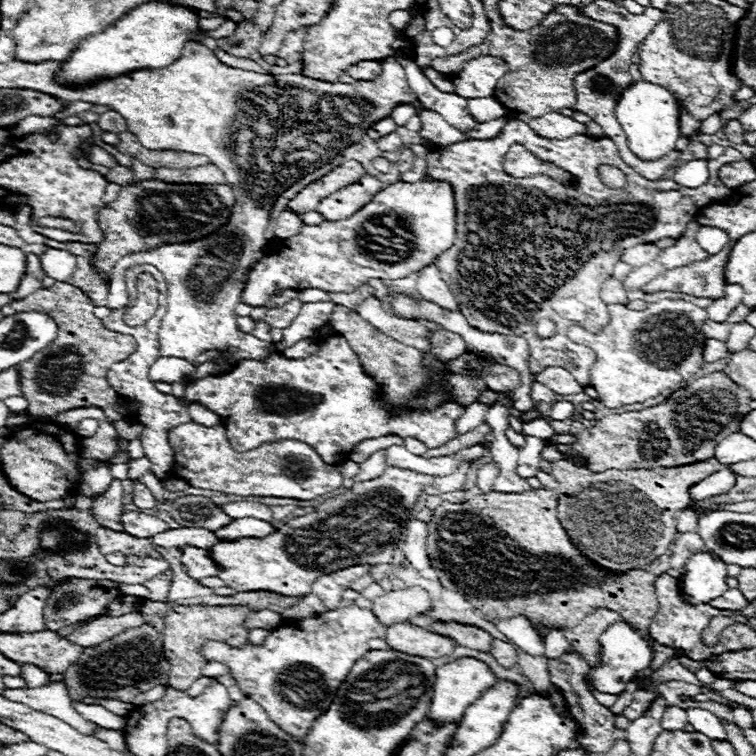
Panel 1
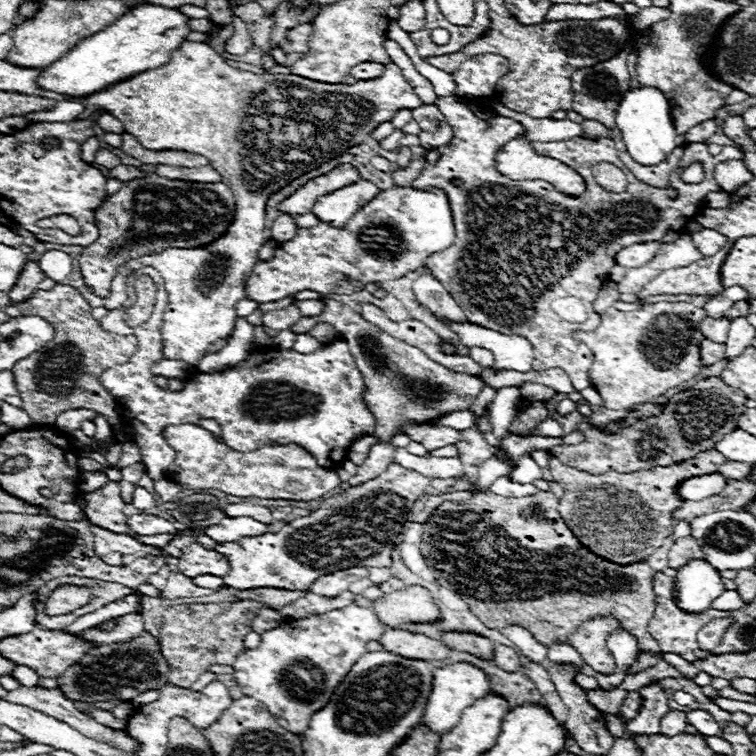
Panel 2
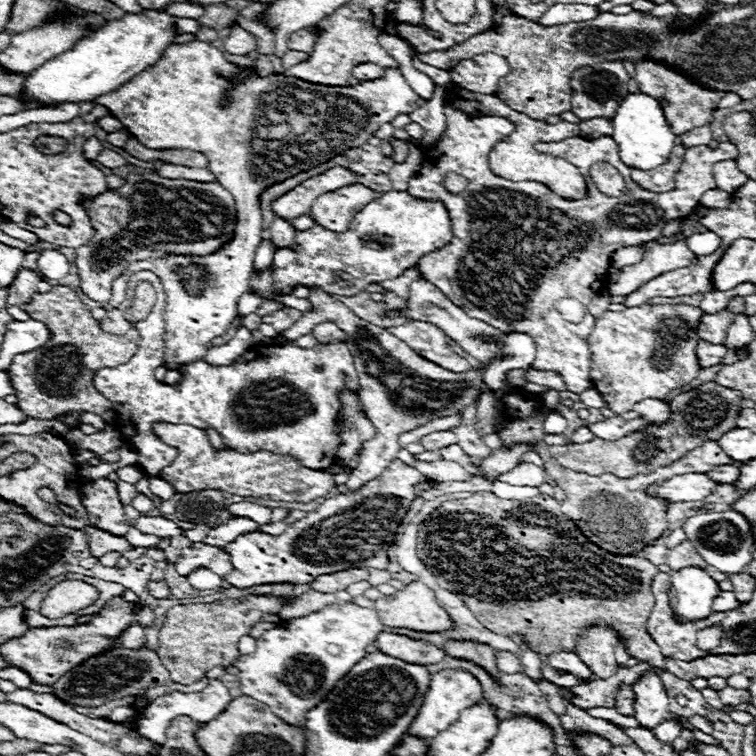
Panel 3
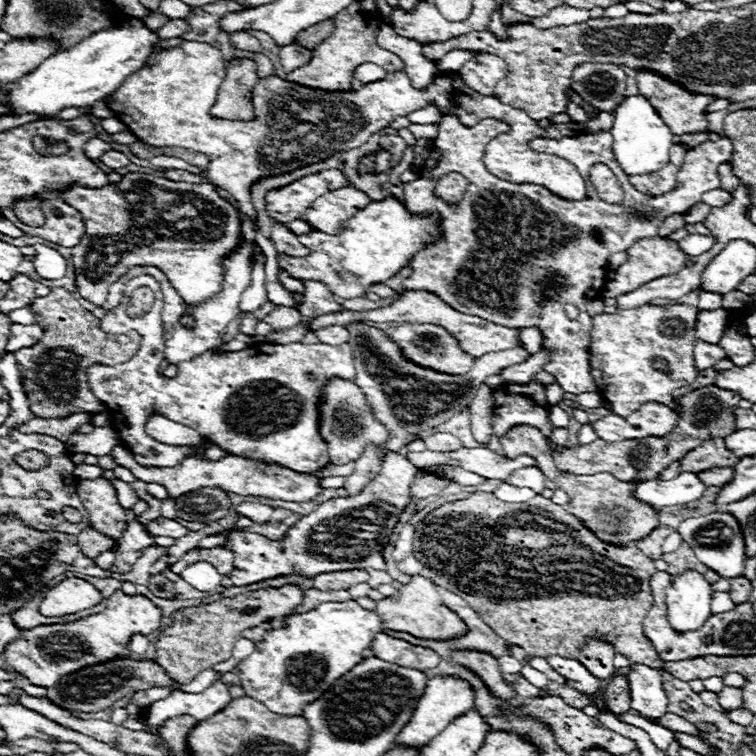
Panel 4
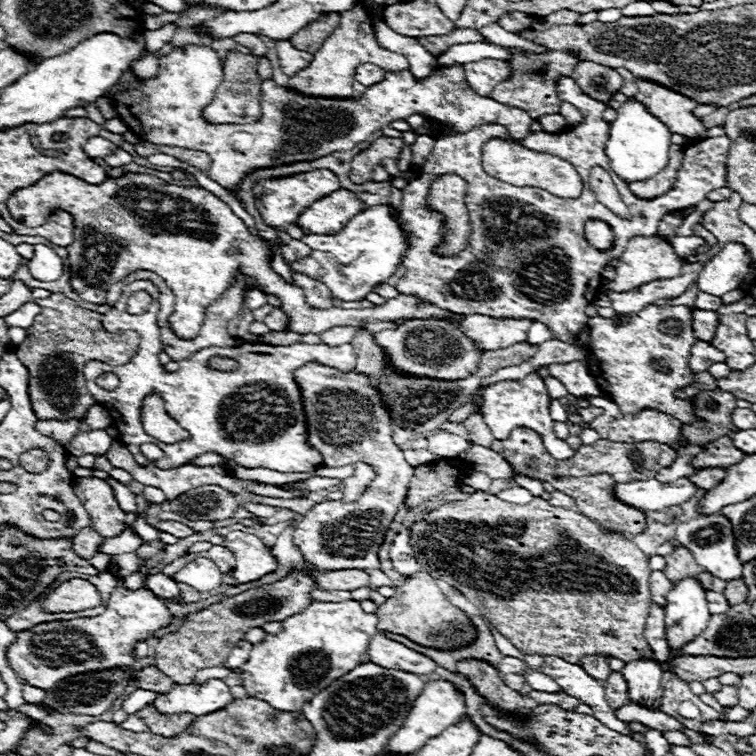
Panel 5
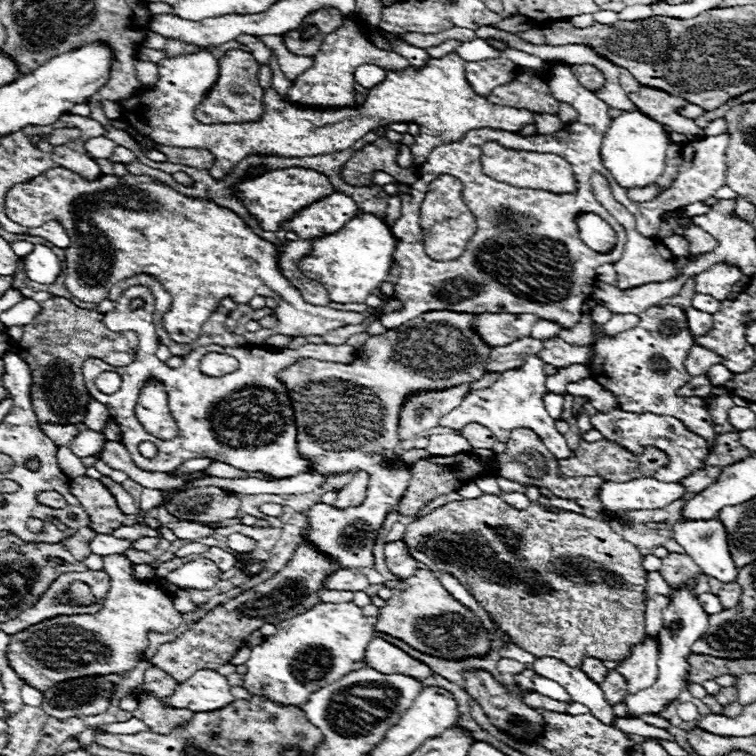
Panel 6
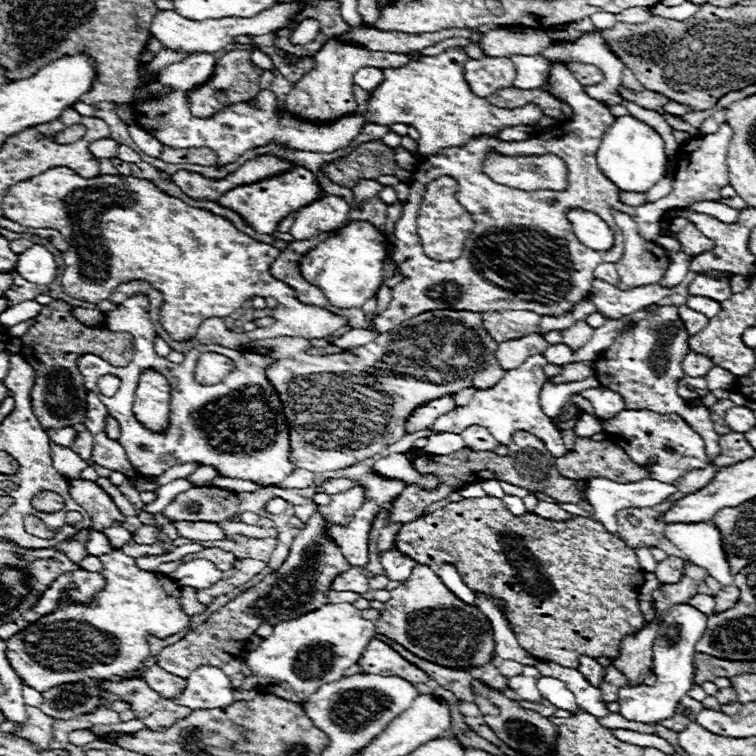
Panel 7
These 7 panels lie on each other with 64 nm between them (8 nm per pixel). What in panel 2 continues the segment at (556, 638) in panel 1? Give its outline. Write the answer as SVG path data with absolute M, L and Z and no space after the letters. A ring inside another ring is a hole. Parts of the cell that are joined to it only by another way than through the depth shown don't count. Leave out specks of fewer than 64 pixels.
M556 642L556 644L552 644L550 648L548 648L548 656L546 656L550 662L562 662L562 664L568 664L568 662L572 662L572 664L576 664L578 668L586 668L586 664L582 662L582 658L576 654L576 650L570 646L570 644L560 644L560 642Z

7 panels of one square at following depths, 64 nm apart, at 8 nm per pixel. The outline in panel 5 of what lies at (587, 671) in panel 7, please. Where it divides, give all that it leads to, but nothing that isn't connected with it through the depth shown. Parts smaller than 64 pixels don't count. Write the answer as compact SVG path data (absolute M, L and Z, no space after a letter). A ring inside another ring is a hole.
M596 654L596 656L582 656L580 664L582 664L582 668L586 668L586 672L590 672L590 676L594 676L596 680L602 680L602 682L612 674L610 658L604 656L604 654L602 656L600 654Z

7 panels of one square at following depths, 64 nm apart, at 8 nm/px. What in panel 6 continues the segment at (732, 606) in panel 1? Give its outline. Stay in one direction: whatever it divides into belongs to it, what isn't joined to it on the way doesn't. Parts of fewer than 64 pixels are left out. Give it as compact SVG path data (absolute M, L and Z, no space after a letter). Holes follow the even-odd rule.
M712 592L700 594L700 598L698 598L698 600L702 600L702 606L704 606L704 608L706 608L706 612L710 612L710 614L718 614L718 612L722 612L722 610L724 610L724 606L722 606L720 598L718 598L716 594L712 594Z

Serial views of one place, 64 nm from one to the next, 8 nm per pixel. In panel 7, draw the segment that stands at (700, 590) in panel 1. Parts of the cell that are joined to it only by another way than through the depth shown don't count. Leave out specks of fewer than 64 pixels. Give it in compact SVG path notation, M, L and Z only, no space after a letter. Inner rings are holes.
M674 604L666 610L664 620L658 626L658 638L654 642L654 674L656 684L654 686L636 686L636 688L622 688L618 702L620 702L620 714L628 720L638 720L644 724L656 724L664 718L670 718L676 712L678 702L686 696L686 692L694 686L694 664L692 656L696 654L694 644L702 638L706 630L708 616L696 610L690 604Z

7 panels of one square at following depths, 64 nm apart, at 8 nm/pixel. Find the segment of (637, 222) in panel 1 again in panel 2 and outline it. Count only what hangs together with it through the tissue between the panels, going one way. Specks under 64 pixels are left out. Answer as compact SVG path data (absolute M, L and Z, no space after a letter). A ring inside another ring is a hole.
M386 40L386 50L392 62L404 72L414 94L424 104L436 104L456 134L448 146L424 152L424 172L412 184L416 188L444 188L456 224L454 244L430 256L426 266L430 270L446 270L442 282L446 282L446 288L452 294L462 294L462 308L470 322L502 334L526 336L534 346L532 370L562 368L574 380L576 390L588 388L588 370L594 362L594 354L586 344L574 340L572 332L598 328L602 316L588 310L586 322L572 324L562 320L550 308L550 302L558 296L578 296L582 302L594 302L598 290L608 280L610 268L616 264L618 250L640 242L656 242L670 230L680 232L686 222L696 216L706 194L722 190L714 178L714 166L724 160L738 160L742 152L734 146L724 146L720 156L712 158L707 144L688 143L684 147L680 168L692 162L702 162L706 180L700 184L684 184L676 172L670 178L670 186L674 188L674 192L670 192L638 182L618 158L610 138L590 140L578 136L562 142L532 142L532 148L538 150L538 154L552 156L574 168L584 178L586 190L582 196L574 198L558 192L544 180L514 182L496 170L494 156L506 140L524 134L522 124L504 116L494 120L476 118L460 96L436 96L432 84L414 68L398 42ZM596 162L612 162L614 166L626 168L630 178L628 190L614 194L598 186L592 176L592 164ZM454 178L464 184L460 188L454 186ZM518 264L528 264L528 274L520 272ZM506 302L508 308L504 308Z

